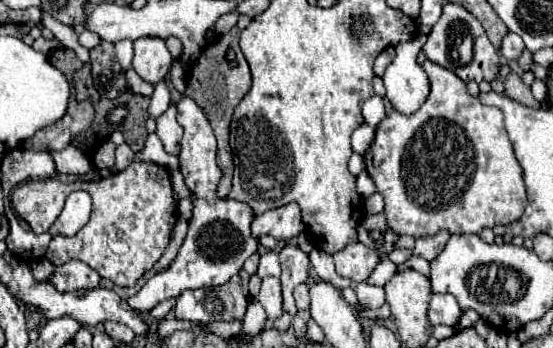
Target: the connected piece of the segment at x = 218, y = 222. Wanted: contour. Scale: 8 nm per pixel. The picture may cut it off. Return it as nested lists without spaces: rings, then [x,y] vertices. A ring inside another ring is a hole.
[[[180,60],[173,62],[170,71],[170,79],[177,91],[182,95],[177,102],[177,122],[185,128],[183,140],[181,140],[181,154],[179,164],[185,178],[185,184],[191,188],[193,196],[193,218],[189,220],[189,232],[187,238],[175,258],[175,262],[161,274],[155,274],[147,280],[147,284],[127,302],[137,312],[149,312],[153,306],[167,298],[177,298],[183,290],[195,290],[203,286],[221,286],[231,276],[235,276],[243,262],[257,252],[259,242],[251,236],[251,220],[253,210],[237,200],[223,200],[215,194],[217,184],[221,180],[221,170],[215,162],[217,154],[217,142],[213,136],[213,130],[203,114],[203,110],[184,94],[187,87],[187,78]]]

